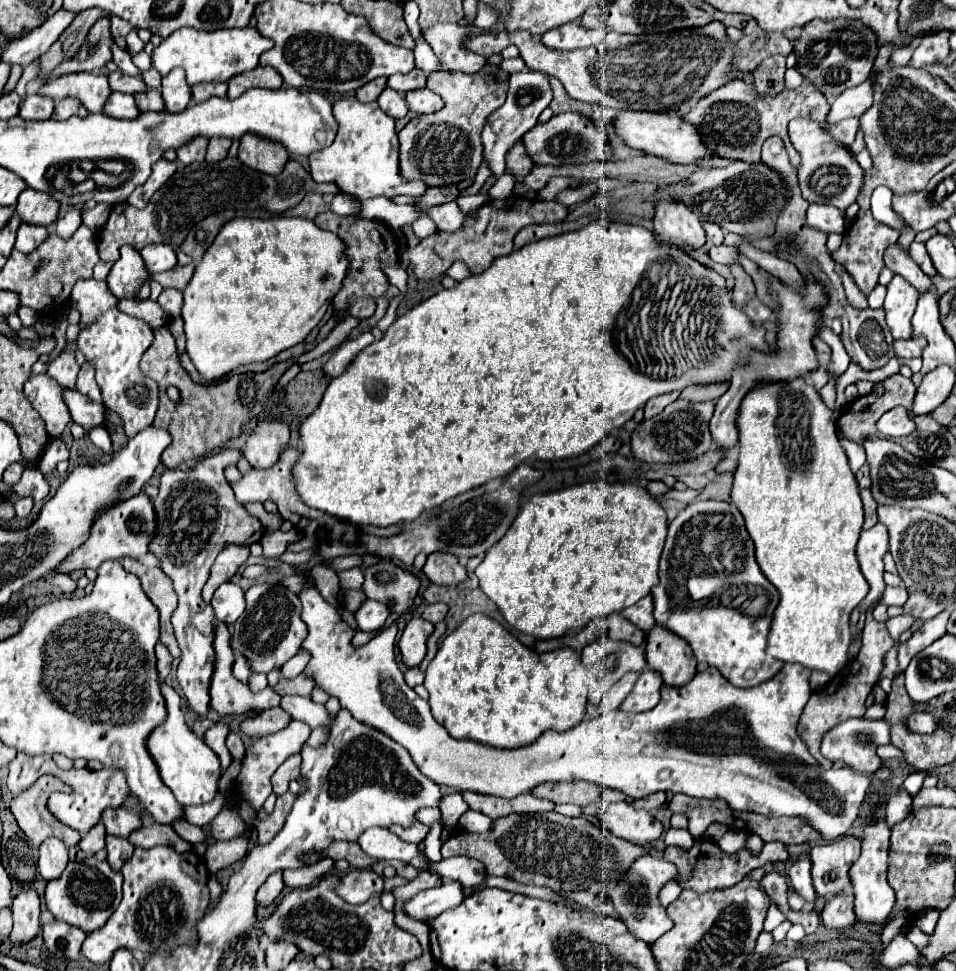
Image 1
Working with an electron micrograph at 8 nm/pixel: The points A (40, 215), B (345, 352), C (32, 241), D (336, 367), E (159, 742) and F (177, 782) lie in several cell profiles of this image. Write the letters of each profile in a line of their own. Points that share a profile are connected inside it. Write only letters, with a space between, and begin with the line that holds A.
A
B D
C
E F

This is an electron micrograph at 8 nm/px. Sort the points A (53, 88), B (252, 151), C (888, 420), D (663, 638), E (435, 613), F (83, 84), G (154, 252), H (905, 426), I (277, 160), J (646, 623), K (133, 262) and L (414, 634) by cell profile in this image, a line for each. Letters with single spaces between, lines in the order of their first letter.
A F
B I
C H
D
E
G
J
K
L

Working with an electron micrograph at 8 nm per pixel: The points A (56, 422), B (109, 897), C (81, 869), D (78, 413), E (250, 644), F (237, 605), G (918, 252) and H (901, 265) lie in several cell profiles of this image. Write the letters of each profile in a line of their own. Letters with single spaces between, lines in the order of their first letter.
A
B C
D
E
F
G
H

